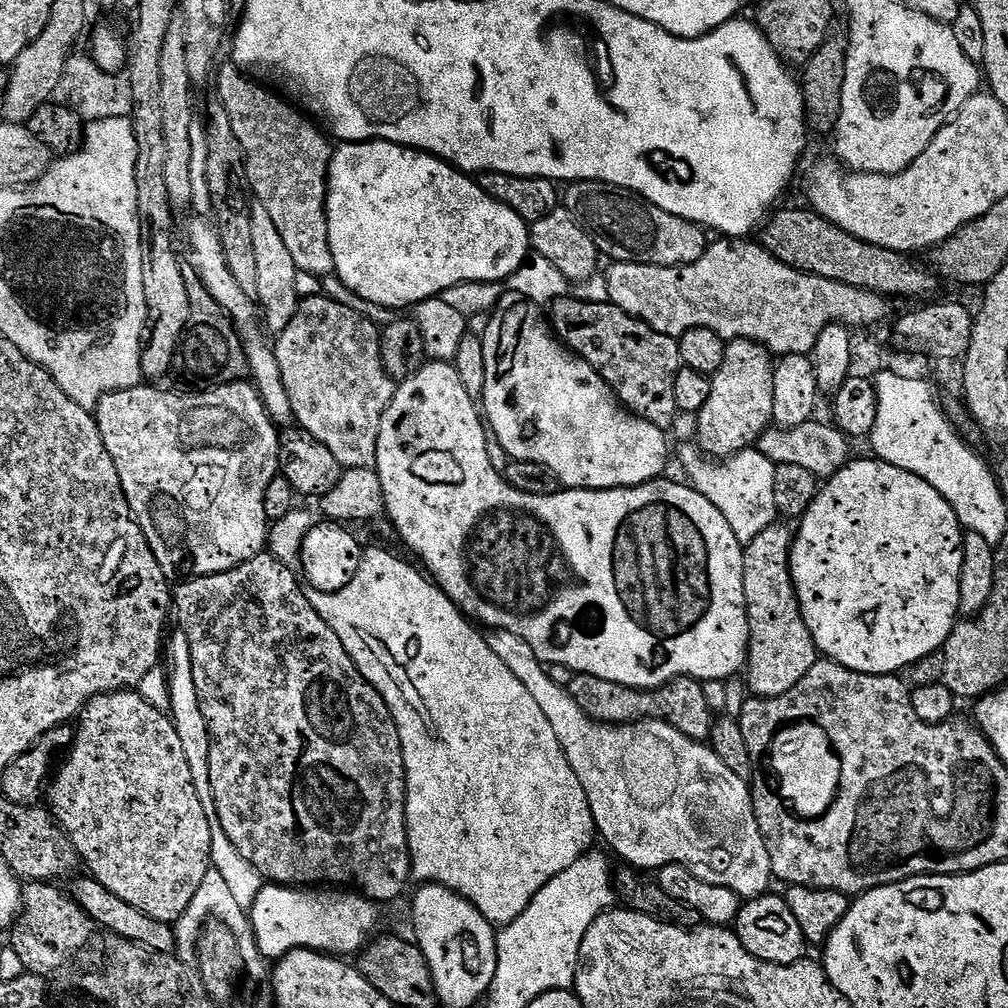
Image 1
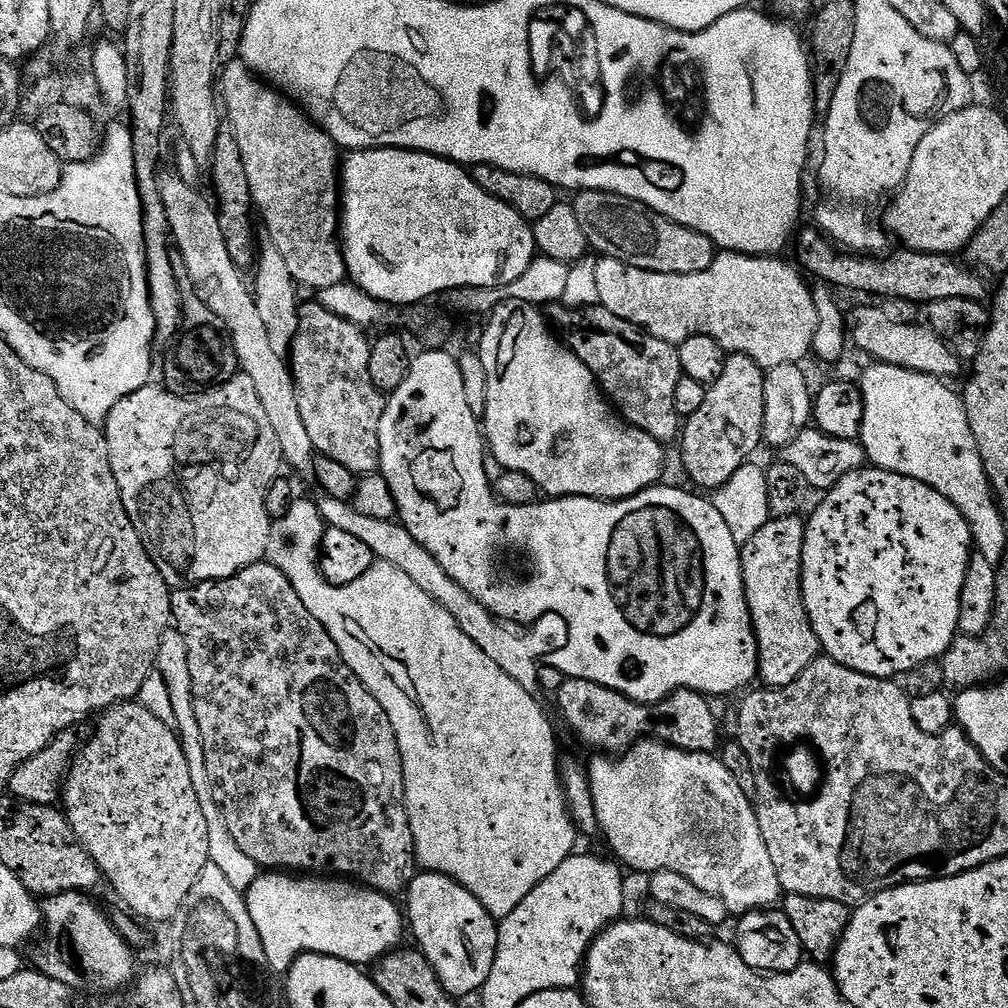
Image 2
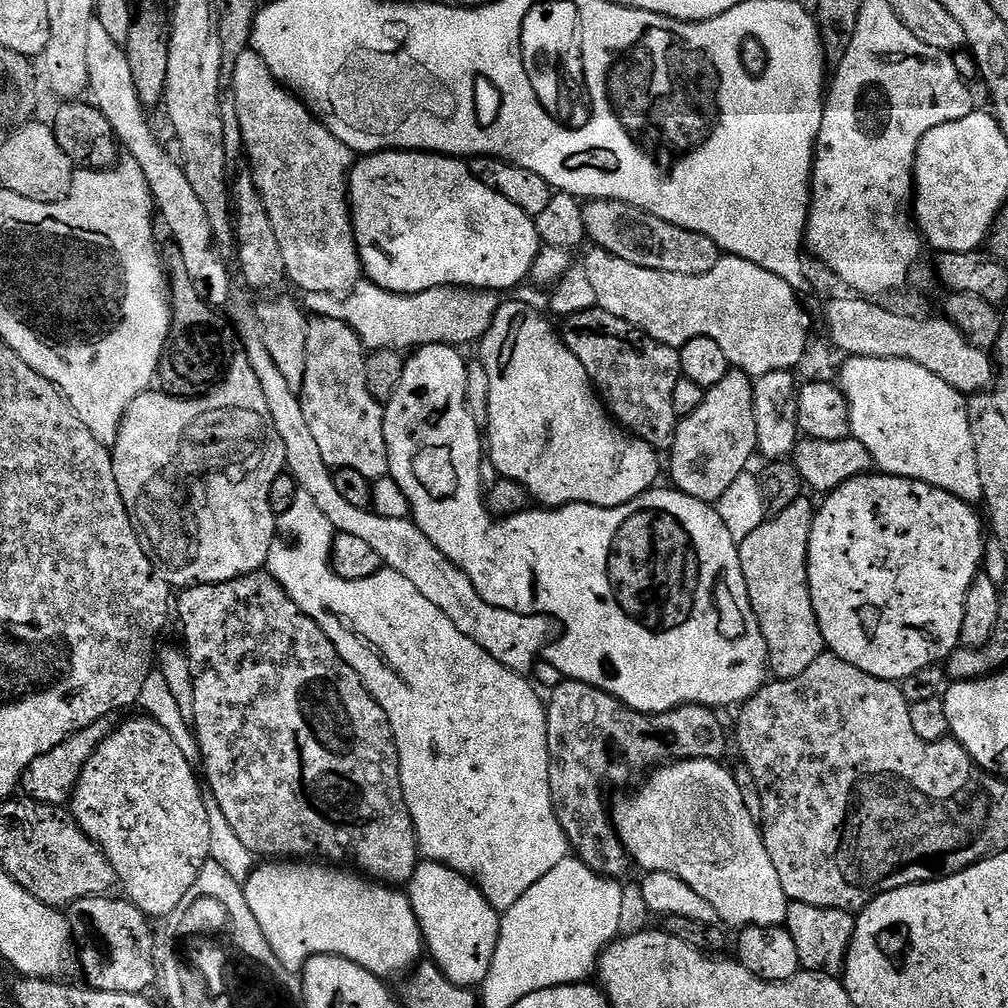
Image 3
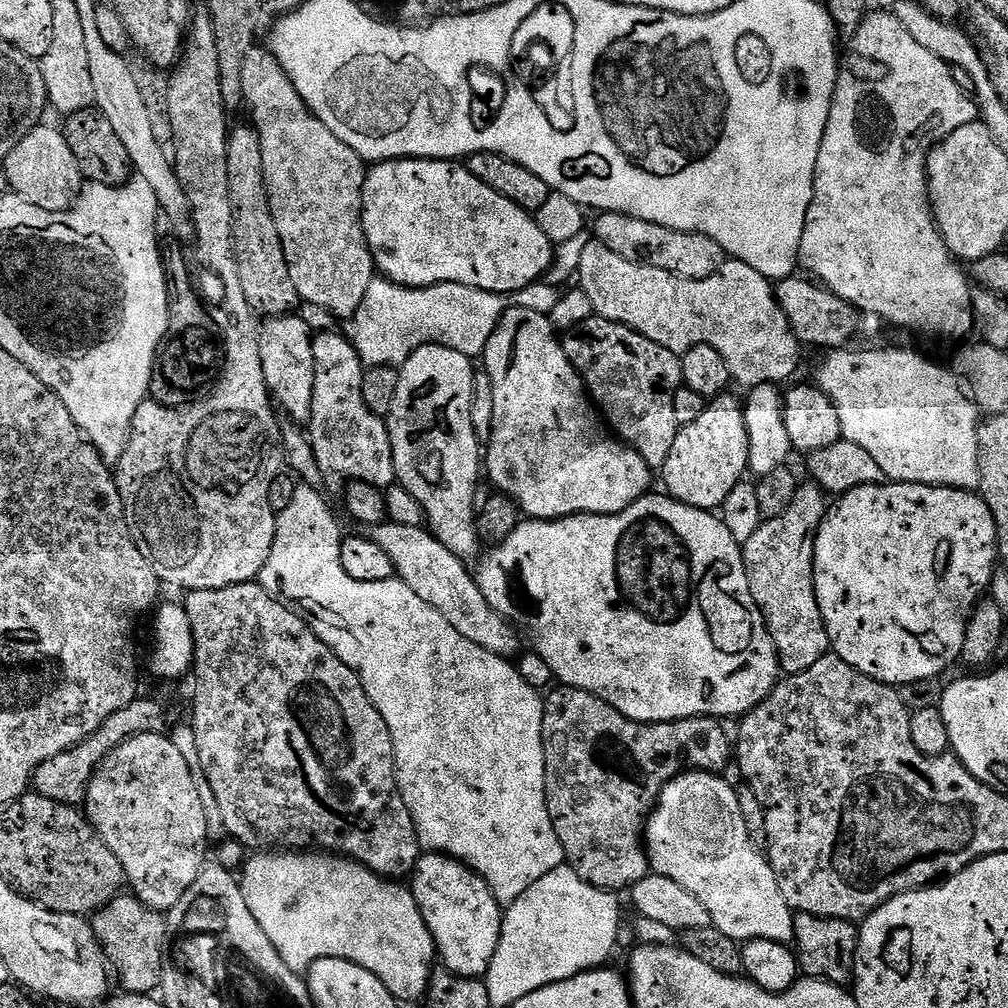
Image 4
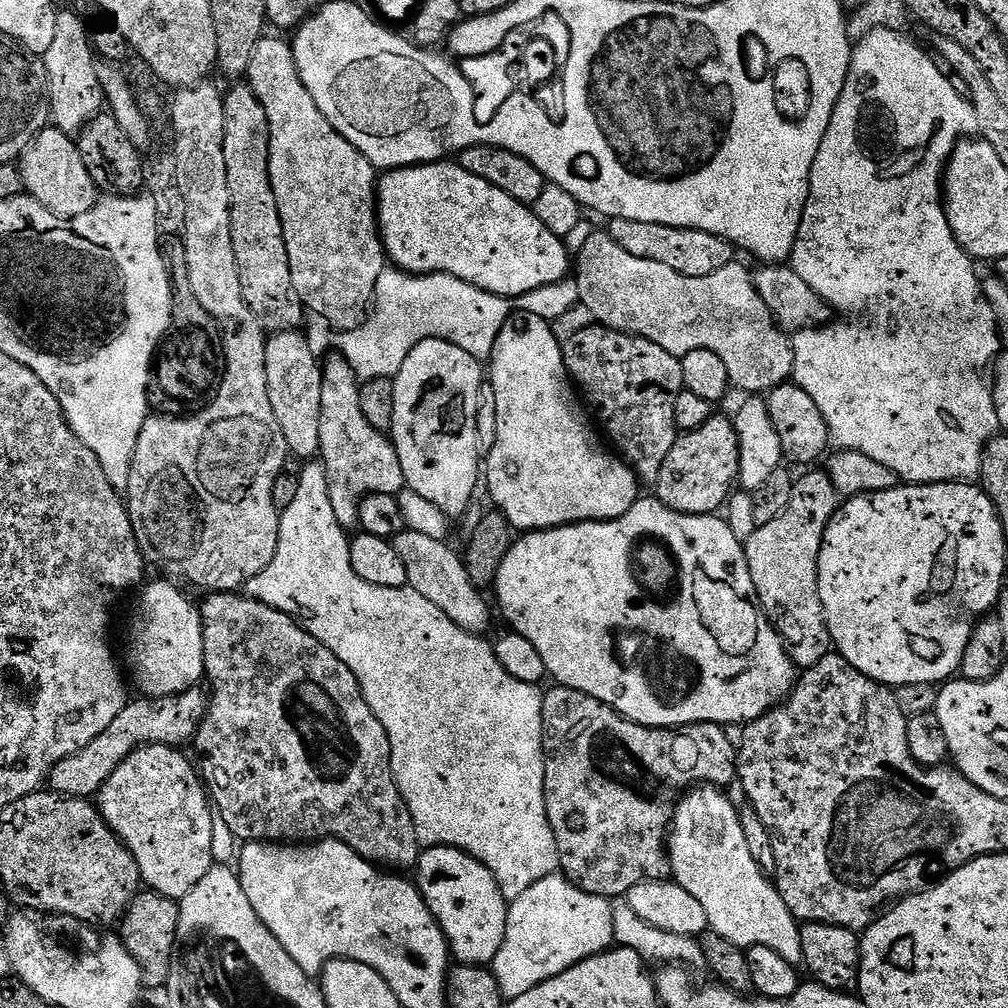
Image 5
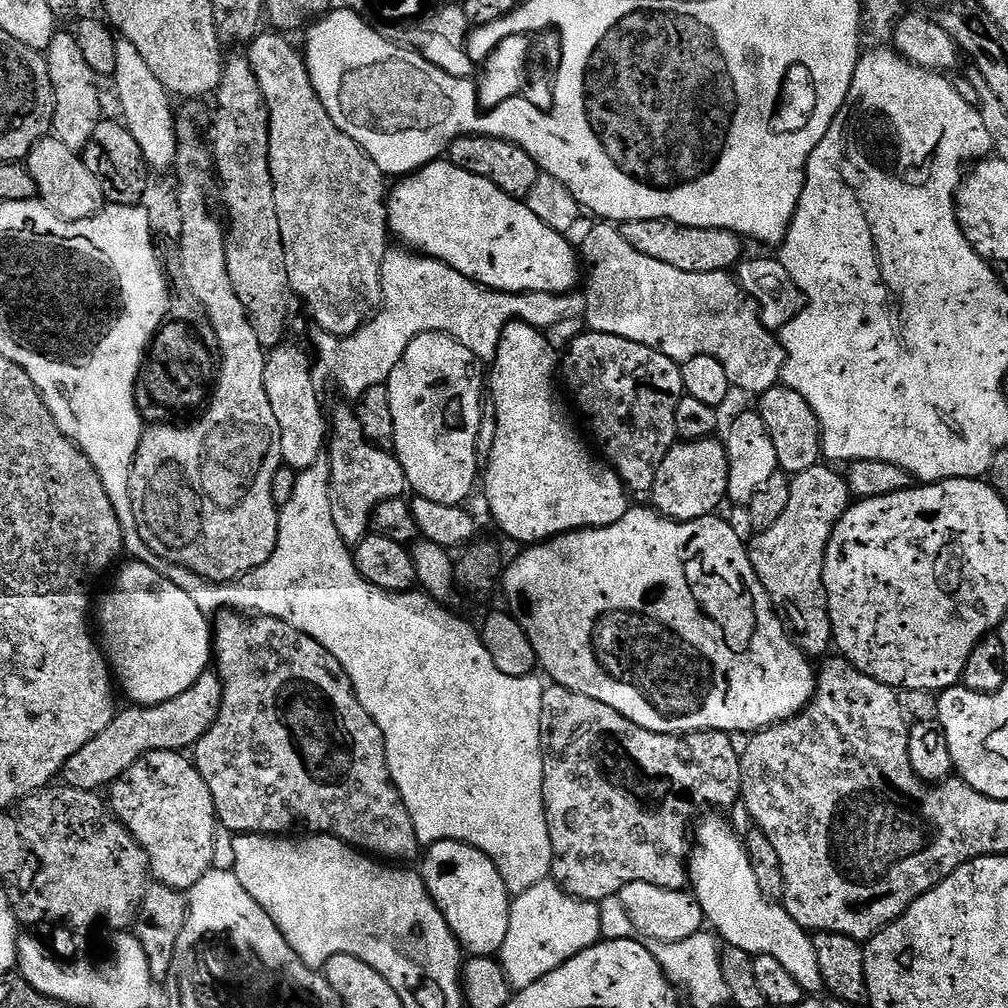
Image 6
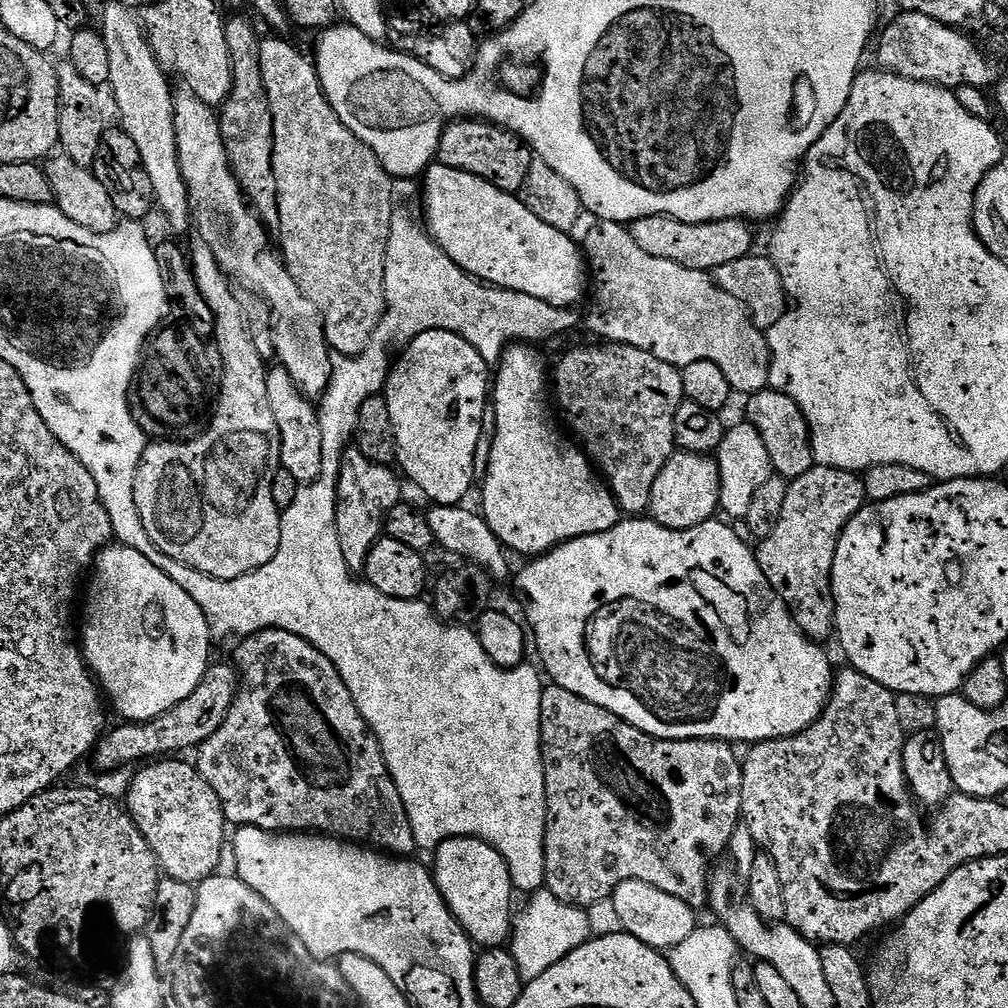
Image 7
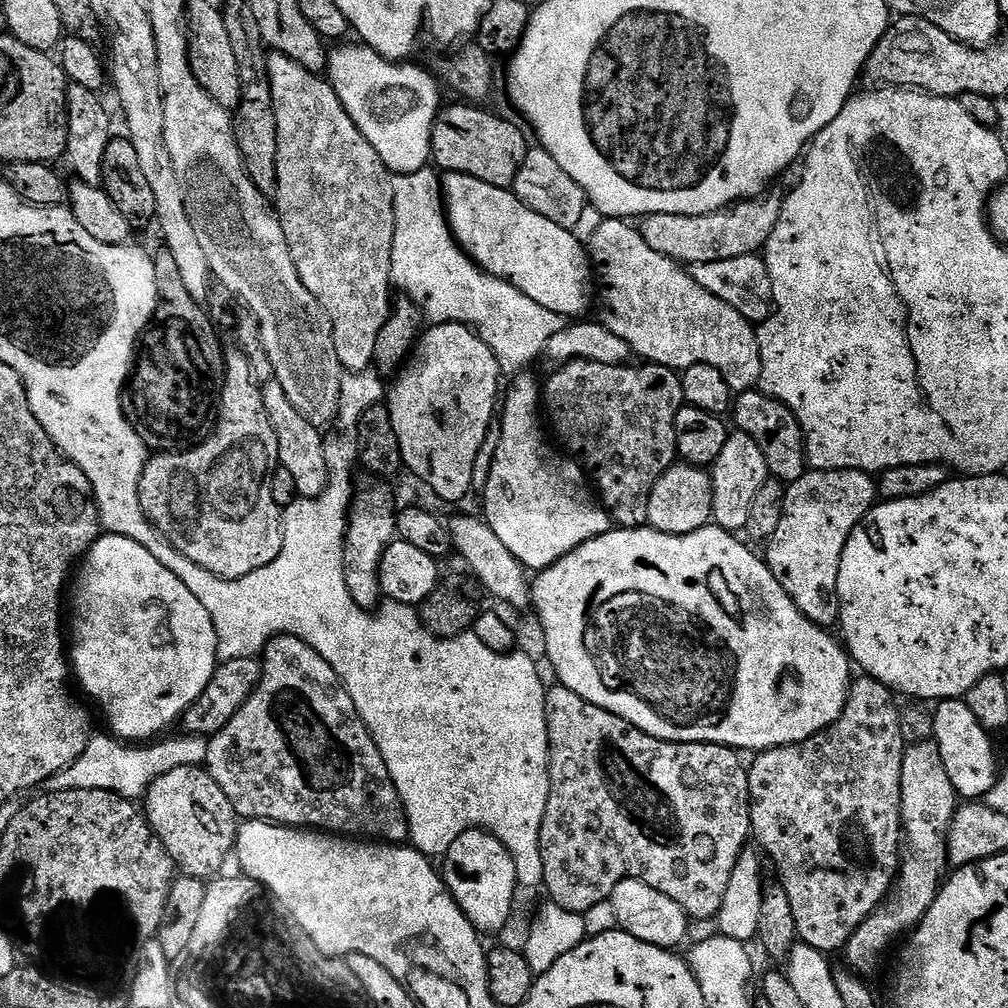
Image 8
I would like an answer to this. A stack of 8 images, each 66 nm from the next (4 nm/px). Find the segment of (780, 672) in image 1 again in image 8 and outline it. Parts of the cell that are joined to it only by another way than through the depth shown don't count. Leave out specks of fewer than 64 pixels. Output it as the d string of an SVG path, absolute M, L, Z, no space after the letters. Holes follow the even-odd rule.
M853 468L809 470L784 489L782 522L778 522L778 530L774 530L771 540L767 541L766 563L774 578L778 578L782 590L790 594L794 606L798 606L798 610L820 628L832 630L839 625L838 570L842 566L842 550L852 531L864 521L877 500L877 481L869 473Z

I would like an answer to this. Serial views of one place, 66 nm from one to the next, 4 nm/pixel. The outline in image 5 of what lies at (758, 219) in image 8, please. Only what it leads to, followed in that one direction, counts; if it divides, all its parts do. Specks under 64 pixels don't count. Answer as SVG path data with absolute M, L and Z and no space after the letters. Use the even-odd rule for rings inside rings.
M618 218L607 221L606 231L612 235L614 242L618 242L618 246L622 246L622 250L626 250L626 254L634 254L634 258L646 258L646 262L662 262L662 266L670 266L670 270L678 270L678 274L686 278L706 278L706 274L722 270L722 266L733 263L738 256L737 249L727 240L693 228L675 228Z

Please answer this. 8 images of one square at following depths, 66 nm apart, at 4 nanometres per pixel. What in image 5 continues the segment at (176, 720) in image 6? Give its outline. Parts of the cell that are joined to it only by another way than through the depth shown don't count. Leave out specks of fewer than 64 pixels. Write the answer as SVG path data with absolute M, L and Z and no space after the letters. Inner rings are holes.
M203 687L187 688L185 692L169 696L144 696L136 700L129 699L128 705L78 754L62 758L58 766L52 768L46 781L51 791L60 796L69 796L72 800L87 800L99 793L100 787L114 774L114 770L135 748L145 744L165 744L171 748L180 748L184 743L195 741L196 731L202 726L202 718L208 709L209 693Z

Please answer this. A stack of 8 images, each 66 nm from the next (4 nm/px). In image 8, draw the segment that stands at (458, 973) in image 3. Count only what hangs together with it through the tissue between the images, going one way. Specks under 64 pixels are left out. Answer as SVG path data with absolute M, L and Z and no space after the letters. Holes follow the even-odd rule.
M471 828L466 834L454 838L450 850L442 857L442 863L444 884L477 933L502 931L512 916L512 903L518 893L516 863L510 850L484 829Z

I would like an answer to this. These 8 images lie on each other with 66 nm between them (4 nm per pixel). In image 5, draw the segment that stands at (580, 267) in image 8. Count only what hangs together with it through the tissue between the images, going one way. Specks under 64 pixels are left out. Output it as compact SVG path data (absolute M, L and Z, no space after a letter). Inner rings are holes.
M437 162L435 164L414 164L411 168L393 168L385 171L379 177L376 190L376 214L380 221L380 236L384 240L384 250L387 259L403 272L413 272L416 276L428 276L432 272L445 272L454 278L462 278L474 286L478 286L487 292L493 292L505 298L525 296L528 292L538 290L542 286L559 284L569 275L570 252L563 239L555 236L542 222L538 222L535 211L529 205L518 202L506 194L506 190L498 190L498 186L490 186L482 178L474 178L470 170L462 170L459 162Z

